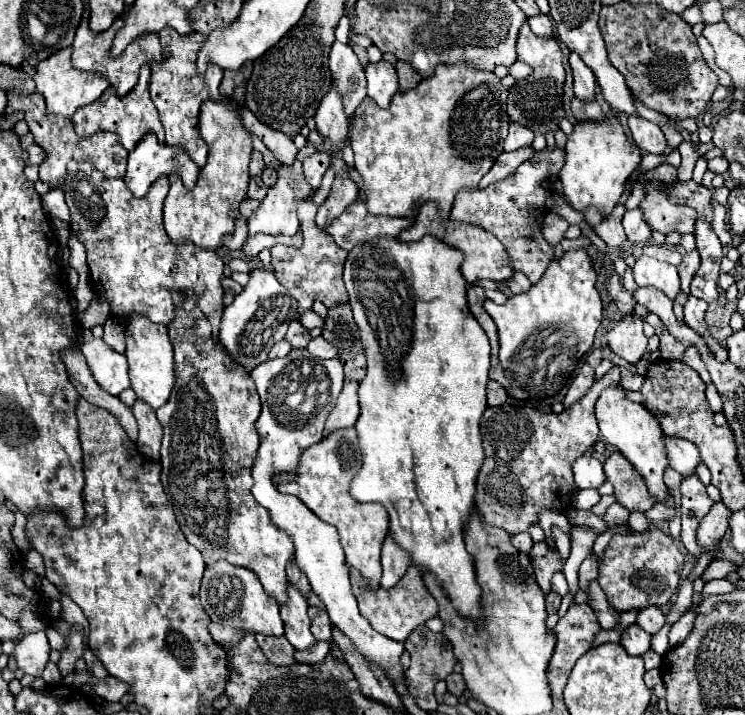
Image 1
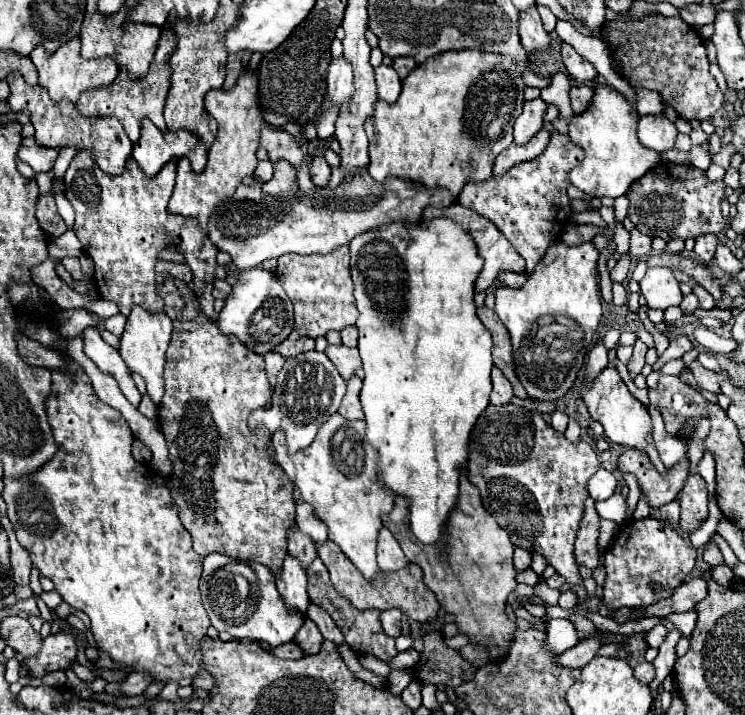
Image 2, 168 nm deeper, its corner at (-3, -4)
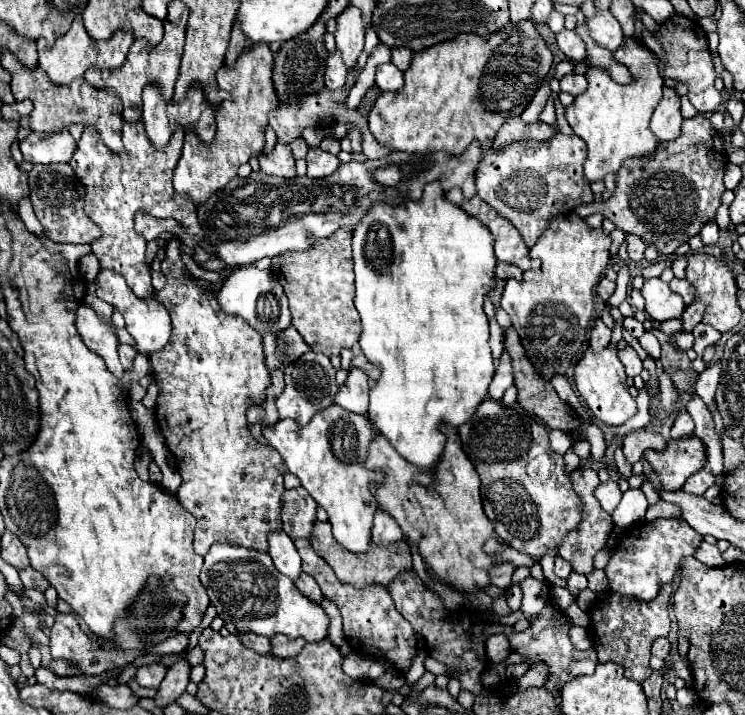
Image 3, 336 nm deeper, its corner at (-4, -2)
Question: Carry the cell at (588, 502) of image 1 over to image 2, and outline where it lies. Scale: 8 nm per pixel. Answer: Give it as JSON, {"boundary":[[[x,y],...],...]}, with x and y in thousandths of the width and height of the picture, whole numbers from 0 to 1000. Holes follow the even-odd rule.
{"boundary":[[[824,690],[819,698],[813,701],[803,701],[800,703],[800,715],[805,723],[821,726],[827,731],[838,731],[846,720],[840,717],[840,695],[835,695],[832,690]]]}

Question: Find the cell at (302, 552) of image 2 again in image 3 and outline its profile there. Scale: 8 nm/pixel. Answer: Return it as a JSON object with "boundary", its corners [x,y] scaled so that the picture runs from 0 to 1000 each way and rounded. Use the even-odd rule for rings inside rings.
{"boundary":[[[396,681],[380,690],[380,709],[377,709],[377,729],[380,743],[391,754],[415,754],[417,734],[423,726],[426,703],[415,695],[407,681]]]}

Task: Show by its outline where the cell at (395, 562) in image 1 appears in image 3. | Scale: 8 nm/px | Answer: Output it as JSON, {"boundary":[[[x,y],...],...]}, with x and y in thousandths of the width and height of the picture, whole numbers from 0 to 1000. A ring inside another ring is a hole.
{"boundary":[[[509,706],[501,720],[501,743],[498,745],[501,745],[501,757],[511,759],[511,762],[522,762],[522,759],[541,754],[541,743],[536,743],[536,731],[530,731],[530,726],[525,726],[525,720],[519,720],[519,715],[509,715]]]}

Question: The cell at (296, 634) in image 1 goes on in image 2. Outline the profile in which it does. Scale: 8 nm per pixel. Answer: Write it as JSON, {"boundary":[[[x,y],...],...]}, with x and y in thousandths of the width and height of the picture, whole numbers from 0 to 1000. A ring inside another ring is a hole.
{"boundary":[[[384,776],[379,801],[370,810],[370,821],[389,855],[411,860],[413,855],[413,832],[411,832],[411,799],[400,787],[400,782]]]}

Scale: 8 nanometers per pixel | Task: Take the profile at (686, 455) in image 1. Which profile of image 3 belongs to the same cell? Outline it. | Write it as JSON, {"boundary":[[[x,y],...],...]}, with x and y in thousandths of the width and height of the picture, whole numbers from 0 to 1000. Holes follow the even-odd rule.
{"boundary":[[[855,600],[855,603],[847,603],[836,611],[836,634],[844,648],[858,645],[863,631],[868,631],[868,628],[890,631],[893,622],[895,622],[895,617],[887,608],[871,606],[868,600]]]}

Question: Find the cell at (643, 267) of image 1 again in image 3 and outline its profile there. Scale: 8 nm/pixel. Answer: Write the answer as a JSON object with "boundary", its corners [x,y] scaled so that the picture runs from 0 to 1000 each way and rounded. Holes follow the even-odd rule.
{"boundary":[[[871,390],[866,393],[860,413],[866,418],[866,435],[877,449],[895,449],[895,446],[911,446],[919,424],[914,413],[903,410],[898,399],[887,390]]]}

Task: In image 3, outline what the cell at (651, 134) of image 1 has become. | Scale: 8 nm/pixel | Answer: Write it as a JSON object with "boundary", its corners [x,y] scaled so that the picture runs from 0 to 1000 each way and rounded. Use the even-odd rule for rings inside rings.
{"boundary":[[[890,122],[890,138],[874,164],[874,183],[885,197],[901,197],[911,192],[914,169],[914,136],[903,122]]]}

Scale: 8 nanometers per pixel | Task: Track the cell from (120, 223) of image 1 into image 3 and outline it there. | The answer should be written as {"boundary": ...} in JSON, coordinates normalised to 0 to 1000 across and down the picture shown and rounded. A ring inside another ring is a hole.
{"boundary":[[[165,169],[165,211],[152,214],[133,194],[128,178],[114,178],[106,206],[93,225],[101,245],[117,262],[114,298],[125,306],[128,315],[136,317],[138,331],[122,343],[122,354],[133,362],[136,376],[152,376],[168,387],[170,399],[179,404],[184,415],[205,413],[203,382],[195,371],[195,334],[181,323],[179,303],[187,292],[205,298],[205,303],[235,303],[238,309],[264,309],[262,287],[251,273],[235,273],[230,248],[232,236],[243,220],[246,206],[246,178],[230,189],[224,206],[203,206],[195,192],[192,169],[170,172]]]}

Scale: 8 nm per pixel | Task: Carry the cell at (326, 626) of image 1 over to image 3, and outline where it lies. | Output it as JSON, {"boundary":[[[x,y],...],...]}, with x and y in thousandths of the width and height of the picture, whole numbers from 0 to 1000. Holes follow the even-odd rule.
{"boundary":[[[369,888],[369,894],[364,894],[364,916],[369,919],[396,919],[407,905],[407,894],[385,894],[383,888]]]}

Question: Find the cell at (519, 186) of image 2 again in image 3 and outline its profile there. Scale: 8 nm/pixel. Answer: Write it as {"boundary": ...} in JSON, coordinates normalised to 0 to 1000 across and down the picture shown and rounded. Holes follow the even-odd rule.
{"boundary":[[[748,186],[737,197],[697,197],[681,203],[675,211],[654,211],[643,239],[640,239],[640,273],[656,284],[670,301],[683,306],[697,326],[702,329],[707,345],[718,343],[718,334],[726,331],[726,326],[734,320],[740,303],[750,298],[766,298],[774,287],[796,284],[796,270],[791,264],[791,256],[783,250],[783,228],[785,228],[788,206],[780,192],[774,189],[753,189]]]}

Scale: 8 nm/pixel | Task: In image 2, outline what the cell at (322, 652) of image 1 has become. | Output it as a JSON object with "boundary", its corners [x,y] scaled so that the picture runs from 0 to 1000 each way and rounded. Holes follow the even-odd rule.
{"boundary":[[[395,897],[381,899],[381,902],[370,905],[370,908],[365,908],[365,913],[368,913],[370,919],[376,919],[376,922],[403,922],[403,919],[411,916],[411,910],[408,910],[400,899],[395,899]]]}

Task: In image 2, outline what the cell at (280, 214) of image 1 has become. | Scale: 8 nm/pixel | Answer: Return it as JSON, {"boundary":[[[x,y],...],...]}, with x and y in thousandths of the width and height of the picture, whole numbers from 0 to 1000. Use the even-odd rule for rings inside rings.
{"boundary":[[[387,225],[368,228],[368,248],[352,259],[352,267],[354,273],[362,273],[368,278],[392,276],[400,267],[397,234],[392,234]]]}

